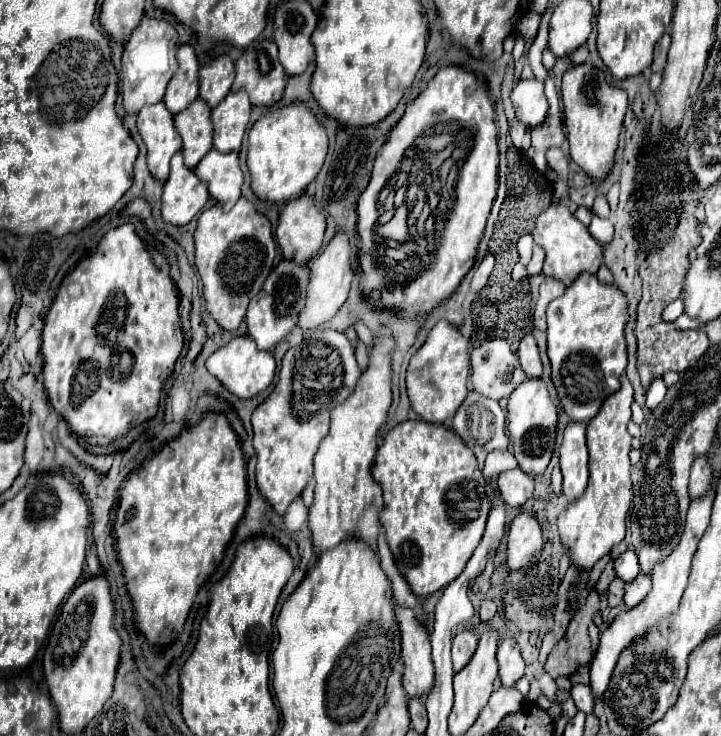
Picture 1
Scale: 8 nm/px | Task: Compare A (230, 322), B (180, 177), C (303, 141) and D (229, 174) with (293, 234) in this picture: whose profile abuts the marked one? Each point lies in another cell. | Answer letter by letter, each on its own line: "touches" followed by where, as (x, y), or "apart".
A: touches (276, 244)
B: apart
C: touches (293, 198)
D: apart

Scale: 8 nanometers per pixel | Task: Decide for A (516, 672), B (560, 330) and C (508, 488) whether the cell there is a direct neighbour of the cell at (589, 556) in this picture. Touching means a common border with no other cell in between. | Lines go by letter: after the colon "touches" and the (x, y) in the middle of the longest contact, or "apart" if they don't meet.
A: apart
B: touches (607, 397)
C: apart

